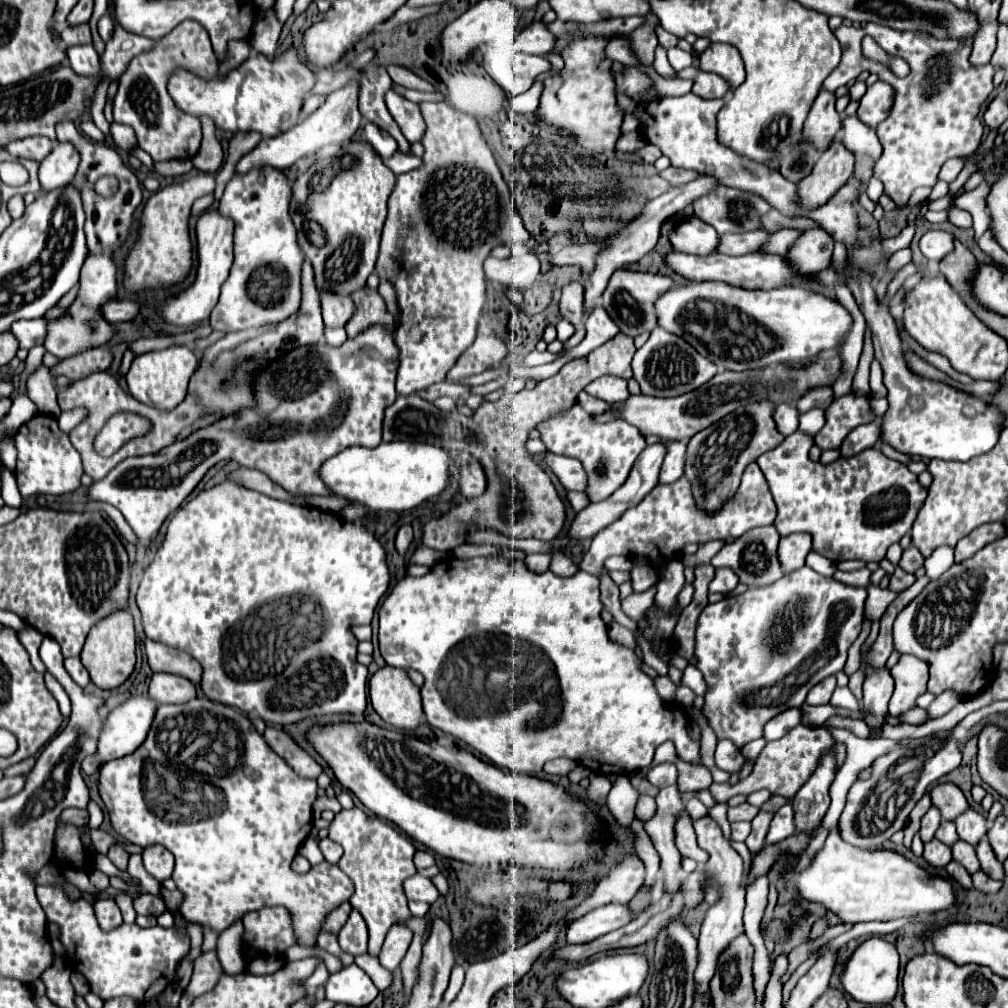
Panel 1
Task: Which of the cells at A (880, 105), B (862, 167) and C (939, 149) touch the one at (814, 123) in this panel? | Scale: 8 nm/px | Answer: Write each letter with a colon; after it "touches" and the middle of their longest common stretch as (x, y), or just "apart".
A: apart
B: touches (841, 124)
C: touches (828, 89)

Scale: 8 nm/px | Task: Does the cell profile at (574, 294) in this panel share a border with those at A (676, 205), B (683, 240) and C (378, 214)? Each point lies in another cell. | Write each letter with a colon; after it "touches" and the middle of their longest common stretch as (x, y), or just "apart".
A: touches (583, 298)
B: apart
C: apart

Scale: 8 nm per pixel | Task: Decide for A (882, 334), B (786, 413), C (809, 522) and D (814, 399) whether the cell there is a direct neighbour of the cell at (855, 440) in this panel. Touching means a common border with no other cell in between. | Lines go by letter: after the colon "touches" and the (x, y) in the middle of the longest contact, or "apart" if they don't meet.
A: touches (879, 432)
B: apart
C: touches (858, 452)
D: apart

